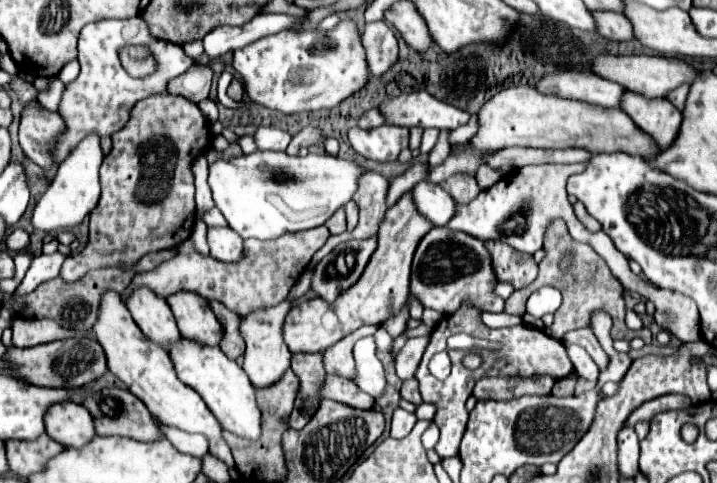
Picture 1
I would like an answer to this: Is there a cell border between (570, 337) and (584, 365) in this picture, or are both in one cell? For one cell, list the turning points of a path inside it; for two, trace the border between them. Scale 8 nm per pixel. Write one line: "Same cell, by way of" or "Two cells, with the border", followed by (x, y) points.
Two cells, with the border (565, 346), (581, 346), (592, 357), (592, 360), (594, 360), (594, 362), (598, 365), (598, 368)

